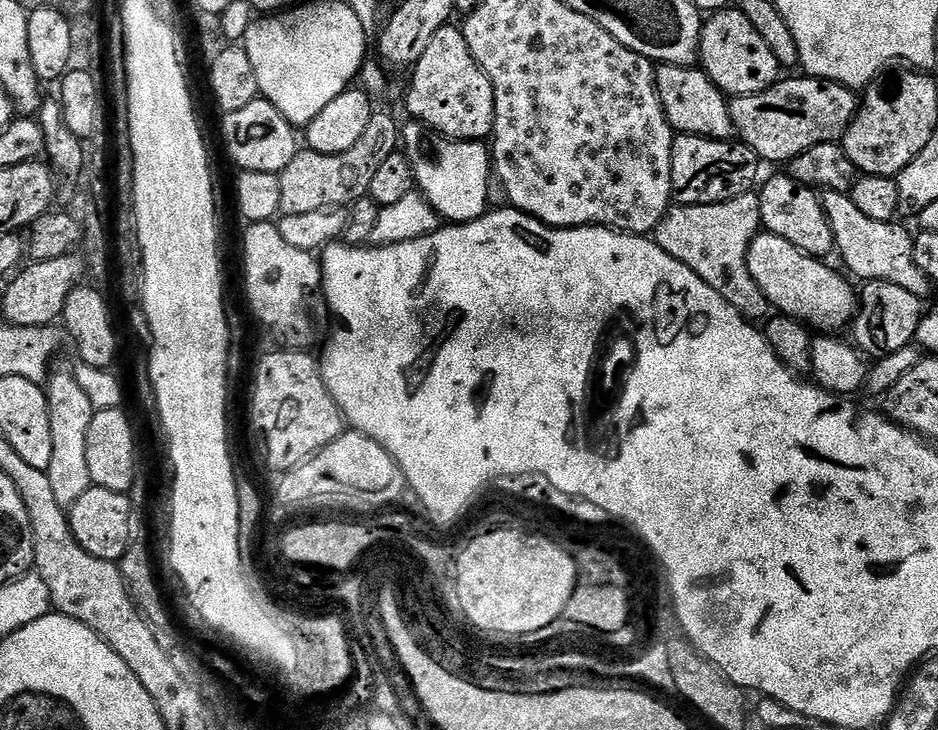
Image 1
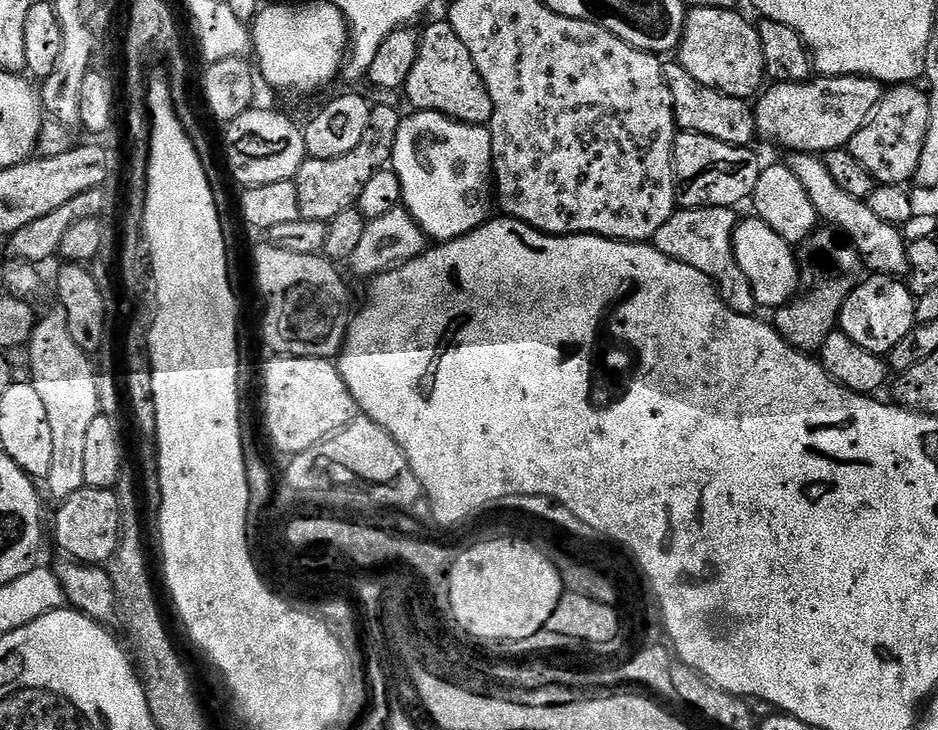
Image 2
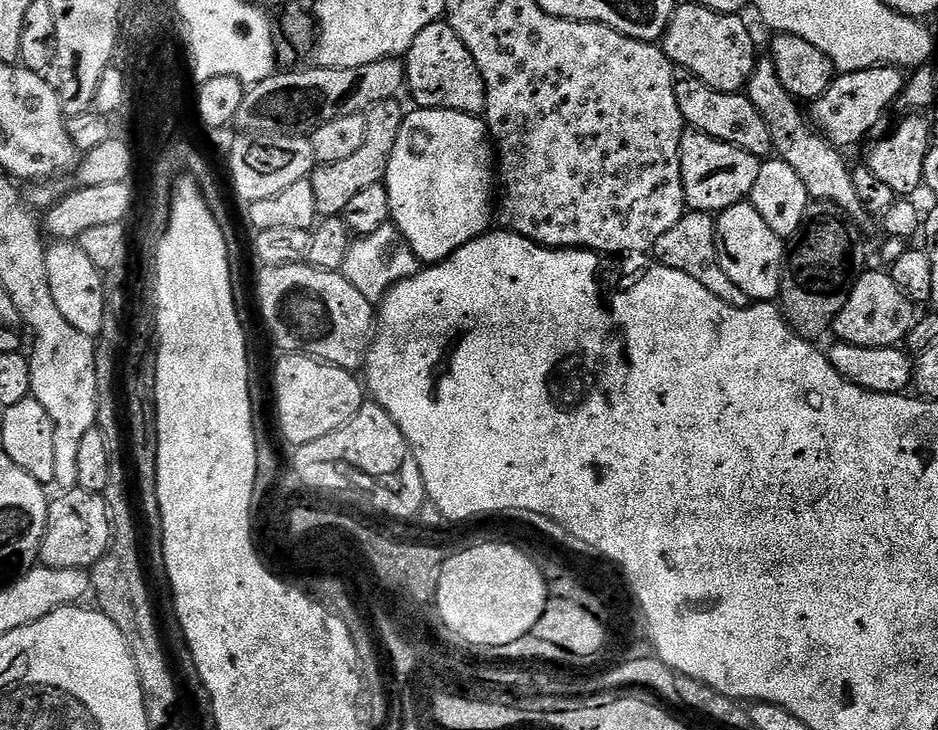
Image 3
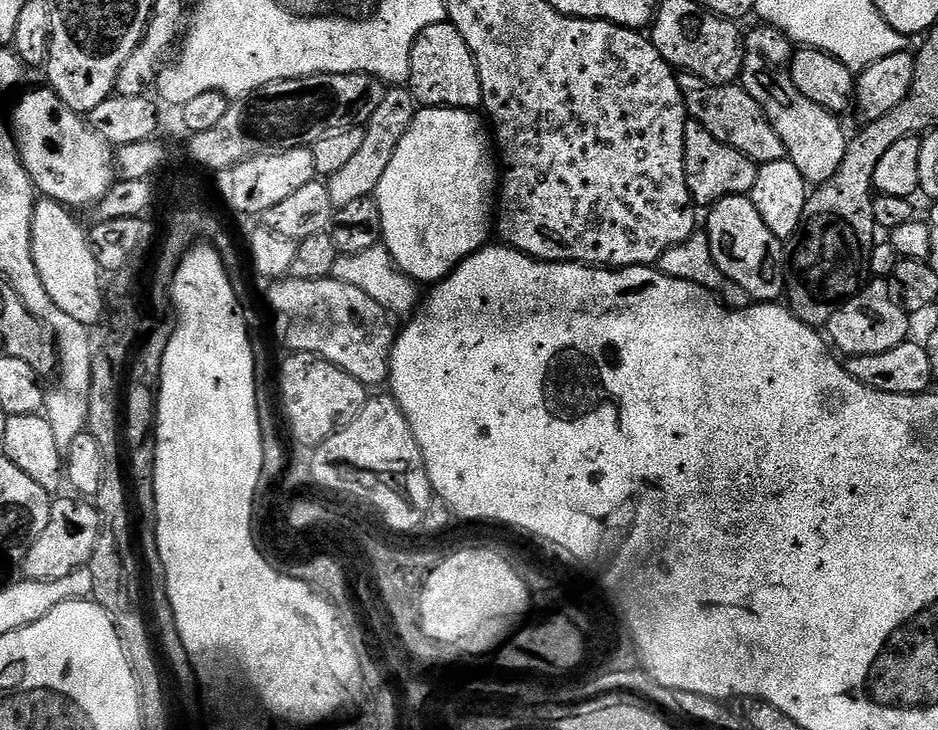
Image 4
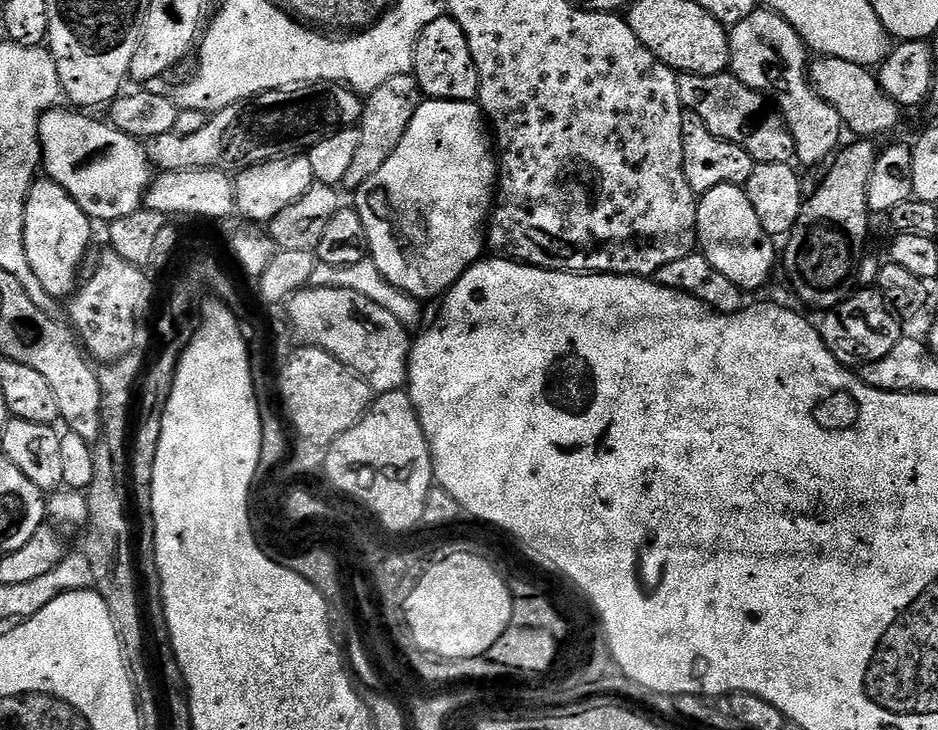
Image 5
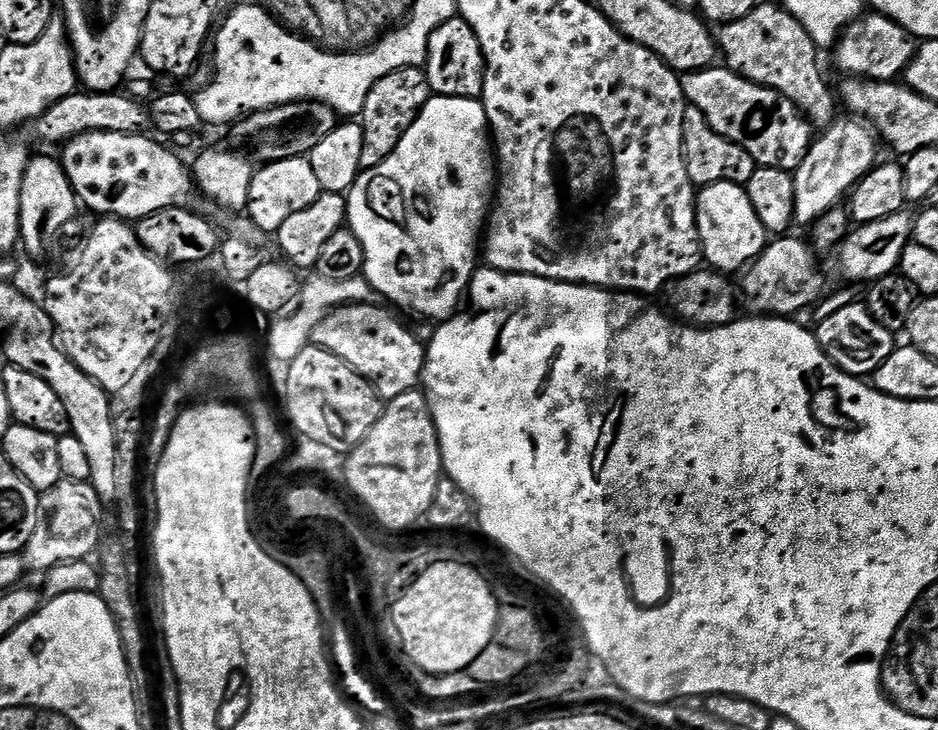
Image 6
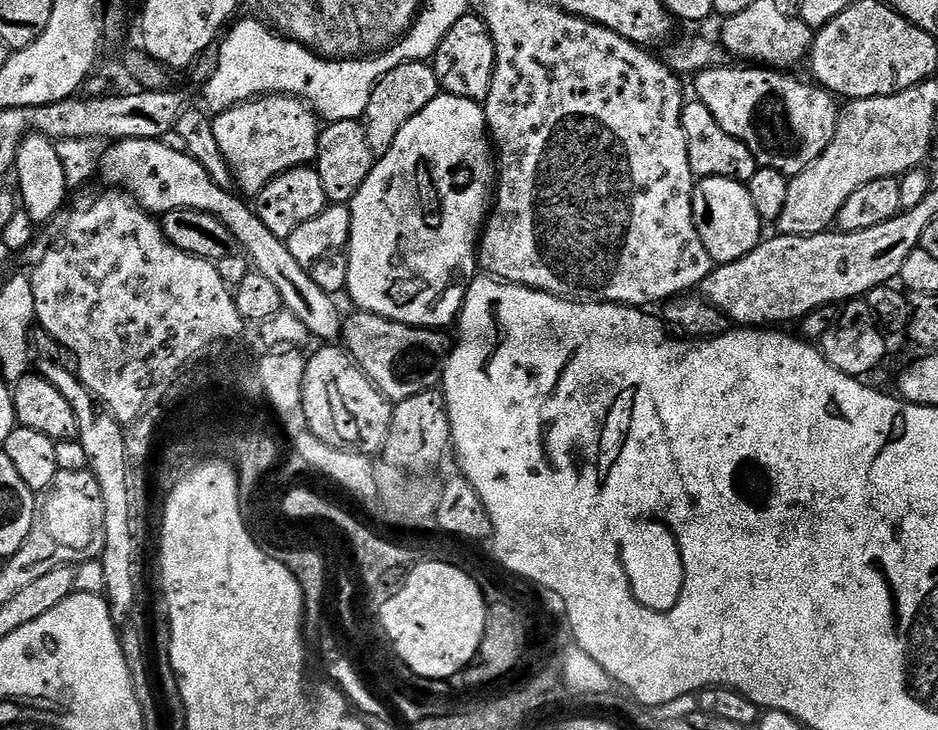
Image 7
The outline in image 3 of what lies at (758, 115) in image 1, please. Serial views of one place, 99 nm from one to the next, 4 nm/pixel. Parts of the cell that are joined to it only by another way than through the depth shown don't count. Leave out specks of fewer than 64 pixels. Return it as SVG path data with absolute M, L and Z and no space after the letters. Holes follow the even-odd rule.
M877 66L862 72L845 72L837 75L832 84L818 99L811 101L810 119L824 136L841 150L856 144L884 115L891 104L895 105L904 89L906 76L901 69Z

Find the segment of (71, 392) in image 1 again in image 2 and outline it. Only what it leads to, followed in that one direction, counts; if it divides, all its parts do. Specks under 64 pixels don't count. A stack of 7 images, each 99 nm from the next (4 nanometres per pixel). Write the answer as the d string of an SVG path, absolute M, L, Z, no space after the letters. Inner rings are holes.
M59 310L48 312L45 316L43 313L37 319L32 339L26 345L27 352L28 364L32 367L30 383L42 398L54 445L46 484L56 502L63 502L70 498L70 494L78 494L78 490L85 487L86 433L94 423L94 418L101 415L96 385L98 372L93 361L92 364L88 361L91 360L89 353L82 351L78 342L70 338L66 314Z

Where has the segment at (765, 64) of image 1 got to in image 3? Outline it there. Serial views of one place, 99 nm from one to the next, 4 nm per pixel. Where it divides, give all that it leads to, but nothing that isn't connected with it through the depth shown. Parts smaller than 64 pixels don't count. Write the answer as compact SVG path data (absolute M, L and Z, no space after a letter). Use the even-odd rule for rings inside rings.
M681 3L664 31L662 47L677 69L685 68L687 75L706 82L706 86L719 92L740 92L747 89L758 59L756 40L740 19L736 14Z

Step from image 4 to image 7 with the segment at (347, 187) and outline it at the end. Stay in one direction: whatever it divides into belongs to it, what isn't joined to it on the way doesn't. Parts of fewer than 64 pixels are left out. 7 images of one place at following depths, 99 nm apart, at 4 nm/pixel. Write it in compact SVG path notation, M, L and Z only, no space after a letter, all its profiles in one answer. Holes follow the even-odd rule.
M411 60L410 63L390 70L390 74L377 80L362 117L372 153L388 152L390 146L394 146L394 138L398 138L402 126L406 126L406 122L410 122L410 118L417 116L423 108L430 106L430 102L434 102L434 98L441 95L441 92L440 83L431 63L423 60Z

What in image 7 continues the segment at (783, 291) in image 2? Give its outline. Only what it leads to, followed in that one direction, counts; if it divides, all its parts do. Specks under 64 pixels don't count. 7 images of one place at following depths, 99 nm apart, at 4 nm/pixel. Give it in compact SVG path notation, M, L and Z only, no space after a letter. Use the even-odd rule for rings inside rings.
M730 178L700 180L692 192L692 209L698 238L702 238L702 246L706 246L713 265L738 262L738 258L750 254L750 250L759 246L762 221L758 210L754 210L754 201L750 198L746 184L739 184Z

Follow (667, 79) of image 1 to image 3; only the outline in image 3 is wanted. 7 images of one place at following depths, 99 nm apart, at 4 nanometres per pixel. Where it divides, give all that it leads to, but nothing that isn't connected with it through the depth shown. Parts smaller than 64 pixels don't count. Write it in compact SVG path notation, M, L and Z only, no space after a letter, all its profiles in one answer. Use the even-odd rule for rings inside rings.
M685 75L677 79L676 97L678 110L682 110L682 118L689 129L727 144L735 144L737 148L761 158L773 155L772 139L770 130L766 126L766 118L758 114L754 102L748 99L747 95L740 92L719 92L706 86L706 82L697 80L694 76Z

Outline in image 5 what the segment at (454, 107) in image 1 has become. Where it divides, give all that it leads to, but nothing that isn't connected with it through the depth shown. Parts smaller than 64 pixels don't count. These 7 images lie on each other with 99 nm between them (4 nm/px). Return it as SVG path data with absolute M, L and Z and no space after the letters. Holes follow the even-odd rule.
M445 14L440 16L434 22L430 22L430 26L426 26L426 30L422 30L422 34L416 43L416 66L414 75L418 83L420 83L420 91L429 100L462 100L472 102L479 97L480 94L480 75L474 66L474 58L470 54L470 42L466 42L466 34L462 30L462 26L458 26L458 22L451 16Z

